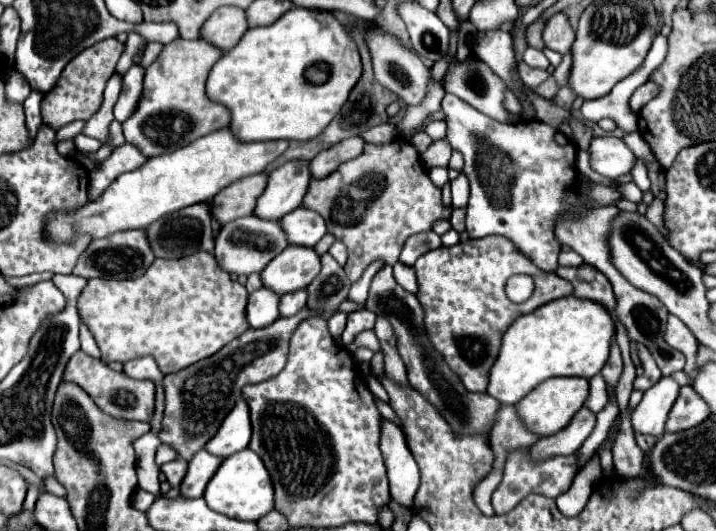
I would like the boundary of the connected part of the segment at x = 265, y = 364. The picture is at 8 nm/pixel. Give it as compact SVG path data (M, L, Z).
M303 308L297 316L277 318L271 326L265 326L261 330L249 328L239 338L223 346L217 354L179 372L167 374L163 378L165 414L159 432L161 442L173 446L181 458L191 460L191 456L207 444L213 432L217 432L221 420L231 412L237 398L241 398L241 388L245 384L269 380L285 368L289 336L293 334L293 328L297 328L297 324L305 320L305 316L313 316L313 312Z

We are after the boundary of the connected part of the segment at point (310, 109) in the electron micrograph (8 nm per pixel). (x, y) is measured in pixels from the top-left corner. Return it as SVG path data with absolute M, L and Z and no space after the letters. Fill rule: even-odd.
M291 8L269 26L249 28L239 44L215 62L207 78L207 96L231 112L229 130L241 142L311 140L341 110L349 88L361 76L355 42L331 12ZM327 64L327 80L313 84L307 68Z

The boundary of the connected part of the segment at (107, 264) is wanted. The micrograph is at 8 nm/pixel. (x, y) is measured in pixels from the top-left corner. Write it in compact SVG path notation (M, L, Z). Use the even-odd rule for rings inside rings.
M117 232L117 236L109 236L109 240L93 240L93 244L87 246L87 250L81 254L81 260L77 260L77 268L73 274L83 278L137 278L145 274L145 270L153 264L155 256L149 248L147 232Z

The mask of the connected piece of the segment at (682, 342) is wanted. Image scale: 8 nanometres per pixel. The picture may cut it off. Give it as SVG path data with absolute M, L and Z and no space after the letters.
M669 318L665 340L667 340L673 348L677 348L677 350L681 350L681 352L685 354L687 364L685 364L683 372L685 372L689 378L695 378L697 372L699 372L699 370L697 370L697 364L695 364L699 342L697 342L697 338L691 334L691 330L689 330L679 318Z

